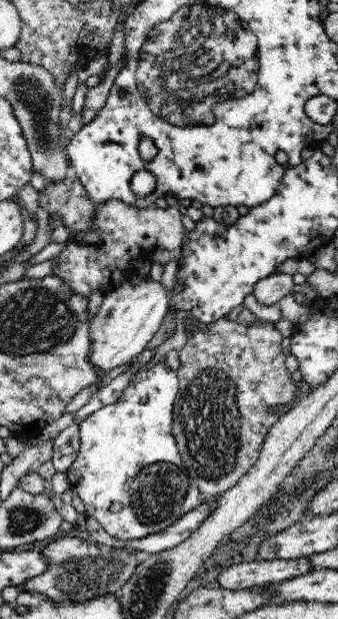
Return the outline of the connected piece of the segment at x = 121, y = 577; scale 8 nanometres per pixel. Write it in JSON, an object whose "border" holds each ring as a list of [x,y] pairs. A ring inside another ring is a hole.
{"border":[[[70,534],[63,535],[60,538],[54,539],[39,552],[45,556],[47,560],[47,569],[41,575],[35,575],[27,581],[23,581],[19,585],[21,592],[35,592],[35,594],[43,594],[47,602],[65,602],[83,603],[90,599],[95,599],[97,596],[106,596],[111,594],[118,595],[120,589],[131,579],[131,576],[136,572],[137,566],[142,562],[137,560],[138,549],[133,551],[126,547],[111,547],[102,543],[90,544],[83,538],[75,537]]]}

